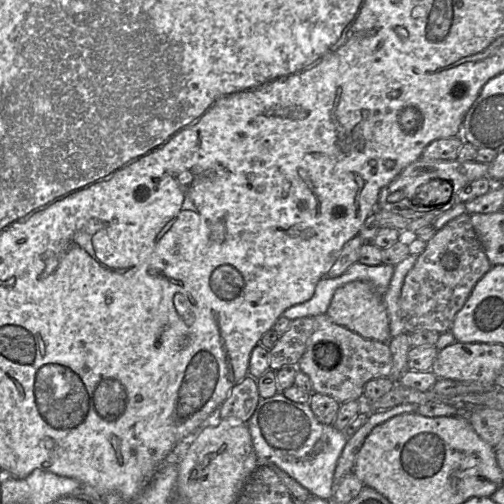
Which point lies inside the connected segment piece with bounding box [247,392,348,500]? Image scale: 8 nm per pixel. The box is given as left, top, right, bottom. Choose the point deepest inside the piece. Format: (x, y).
(285, 434)

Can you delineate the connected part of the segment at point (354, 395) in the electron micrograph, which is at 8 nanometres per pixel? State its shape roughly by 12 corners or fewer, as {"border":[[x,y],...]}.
{"border":[[326,314],[296,367],[314,393],[364,401],[368,381],[390,378],[388,343]]}

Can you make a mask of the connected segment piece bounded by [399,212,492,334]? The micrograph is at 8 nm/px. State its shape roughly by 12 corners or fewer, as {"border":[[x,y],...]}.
{"border":[[464,212],[437,230],[399,300],[407,333],[450,332],[492,267]]}

